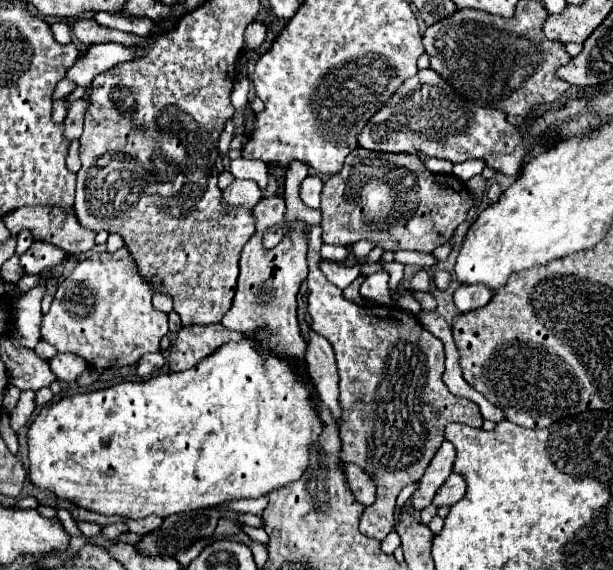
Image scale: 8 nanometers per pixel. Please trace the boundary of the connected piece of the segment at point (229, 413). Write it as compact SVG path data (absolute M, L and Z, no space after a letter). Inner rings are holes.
M245 335L237 343L229 341L229 345L223 345L223 349L217 349L217 353L205 357L193 369L187 369L181 373L167 373L167 375L161 373L149 381L139 381L139 383L127 381L127 383L113 385L109 389L77 393L73 397L63 397L55 405L43 407L43 411L37 415L37 419L29 427L29 459L31 459L29 479L35 487L53 491L57 497L67 499L87 511L95 511L101 515L119 515L119 517L129 517L129 519L143 519L149 515L157 515L165 519L175 513L215 507L227 501L257 499L257 497L271 493L273 489L279 489L291 481L297 481L301 473L307 469L309 445L317 443L319 433L321 433L321 423L309 399L309 391L297 373L297 367L291 361L281 359L277 355L269 355L263 363L261 353L253 345L253 341Z

